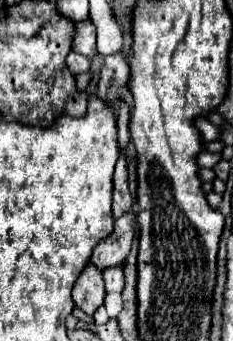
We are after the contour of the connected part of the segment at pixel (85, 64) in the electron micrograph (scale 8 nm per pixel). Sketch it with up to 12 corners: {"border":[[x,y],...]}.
{"border":[[70,51],[66,65],[74,75],[90,69],[90,59]]}

